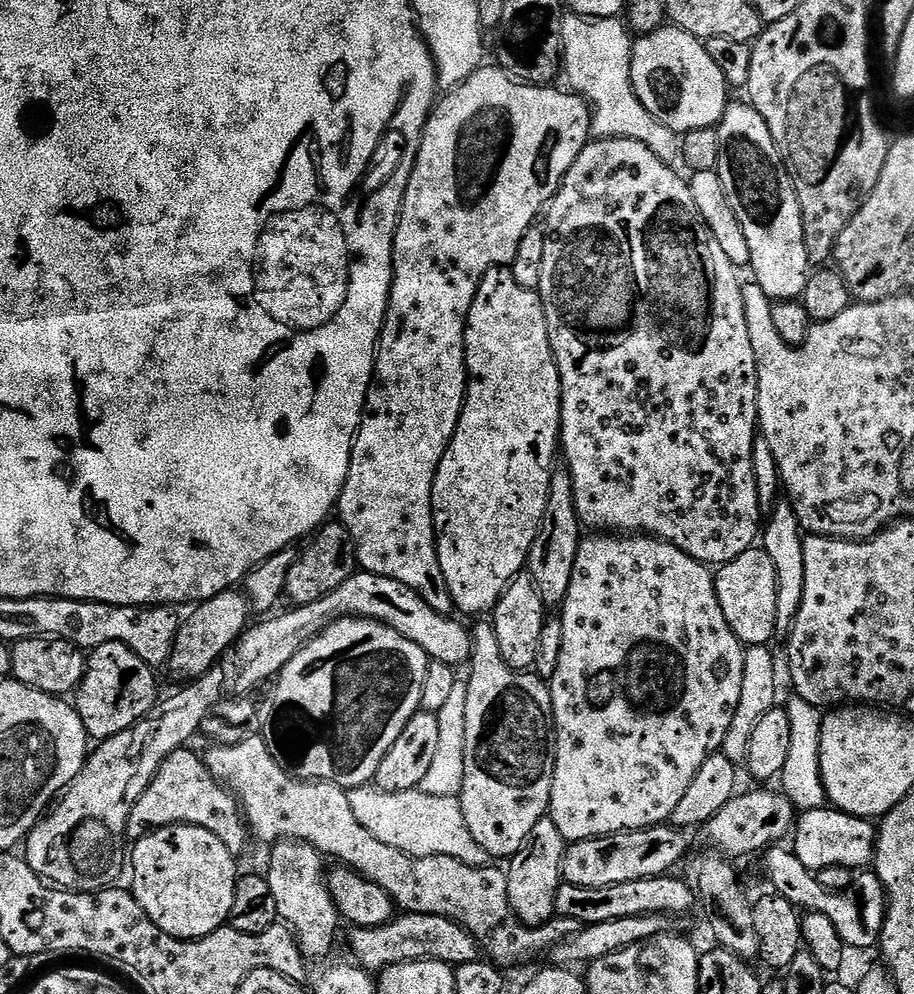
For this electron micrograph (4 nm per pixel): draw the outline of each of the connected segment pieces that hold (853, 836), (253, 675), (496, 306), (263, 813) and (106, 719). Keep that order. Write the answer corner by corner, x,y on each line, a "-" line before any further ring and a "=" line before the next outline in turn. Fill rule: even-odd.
825,806
803,811
797,817
792,831
792,849
798,860
811,872
828,869
830,866
862,870
869,867
875,859
876,834
877,829
869,819
=
357,570
325,597
289,609
281,616
272,614
261,619
264,620
261,624
253,623
245,628
234,648
234,653
240,659
240,684
244,687
241,689
256,690
267,685
264,684
267,680
275,681
290,658
294,658
294,654
303,650
323,628
328,628
335,620
345,618
376,620
387,628
393,628
402,634
402,638
410,638
410,642
423,650
429,660
461,666
467,665
472,659
472,633
469,625
459,624
452,616
443,616
430,610
430,606
426,606
426,602
422,602
422,598
414,594
410,586
402,586
402,582
394,582
394,578
382,578
378,574
=
501,266
486,270
478,286
478,294
468,311
468,325
464,331
464,358
468,365
468,394
464,398
464,409
454,438
436,468
436,477
432,483
432,522
436,525
436,553
442,566
442,578
446,578
446,586
452,595
455,611
465,612
468,616
480,616
483,612
484,615
491,613
504,591
508,589
508,583
525,571
530,546
534,546
534,538
546,514
546,498
550,494
550,478
554,471
552,459
555,456
557,459
560,442
560,375
550,346
546,314
539,291
518,286
511,267
=
263,735
246,738
241,744
212,744
209,749
202,756
205,766
215,780
223,784
240,803
244,823
255,839
257,836
266,846
273,846
281,841
304,841
325,857
337,856
341,865
354,869
358,875
382,886
382,890
390,894
393,905
401,913
438,914
462,925
476,940
479,951
497,966
524,964
535,956
543,957
549,948
579,932
582,927
574,918
565,916
556,916
537,928
523,924
510,906
506,890
508,873
503,867
475,868
466,866
466,862
458,862
458,858
445,856
407,856
402,850
394,850
394,846
386,846
386,842
378,842
378,838
374,838
374,834
370,834
370,830
366,830
366,826
362,826
354,818
354,810
350,810
350,798
345,789
337,784
328,784
325,780
303,781
297,776
291,776
286,770
282,770
282,766
278,766
278,762
274,762
=
106,642
91,649
86,659
88,668
74,693
74,707
93,741
108,740
114,734
122,734
122,730
143,720
146,713
156,707
157,673
149,664
142,662
130,646
122,642

